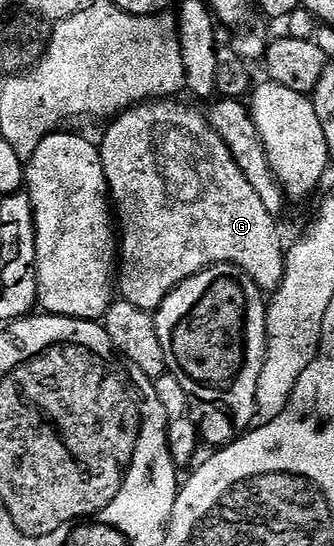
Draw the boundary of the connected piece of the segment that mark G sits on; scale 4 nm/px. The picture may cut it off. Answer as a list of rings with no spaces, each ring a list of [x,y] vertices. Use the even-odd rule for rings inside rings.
[[[161,98],[151,102],[138,104],[126,112],[120,113],[111,121],[112,124],[104,132],[104,141],[99,141],[100,157],[102,158],[102,170],[106,174],[108,183],[108,195],[114,205],[115,215],[118,217],[118,296],[119,299],[130,302],[130,306],[138,306],[138,310],[146,310],[155,313],[156,309],[162,306],[162,302],[176,287],[186,278],[198,274],[215,264],[236,264],[248,277],[260,287],[260,291],[271,294],[279,288],[284,277],[284,257],[286,255],[286,244],[280,241],[280,228],[277,217],[262,206],[262,198],[246,182],[246,174],[238,170],[238,162],[234,162],[232,151],[214,134],[214,130],[209,126],[205,115],[195,112],[192,108],[187,108],[184,104],[176,104],[175,99]]]

